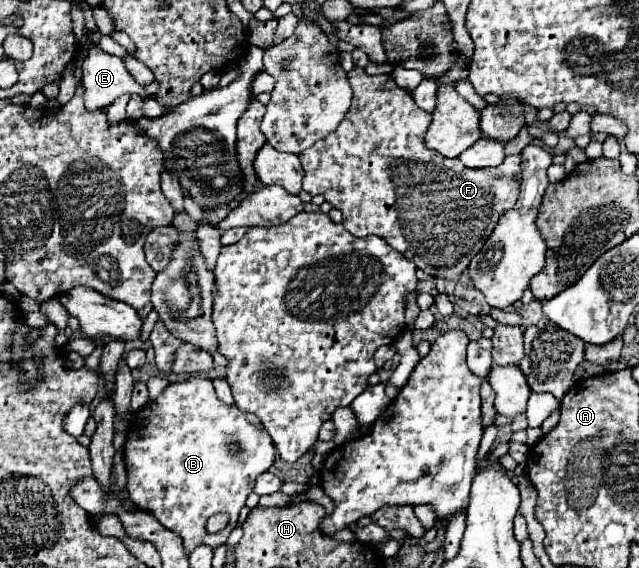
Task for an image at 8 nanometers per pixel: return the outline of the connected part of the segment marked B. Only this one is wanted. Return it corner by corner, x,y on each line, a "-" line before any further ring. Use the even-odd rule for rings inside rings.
194,376
186,382
170,384
156,400
148,402
140,412
134,414
134,424
128,426
124,458
128,470
130,500
140,510
146,510
156,516
162,526
182,536
184,548
186,552
190,552
198,544
208,544
212,548
226,544
228,534
236,526
246,496
254,488
256,476
272,466
276,458
276,448
270,440
270,434
260,424
258,416
242,412
238,406
226,406
218,400
212,380
-
218,512
226,512
230,516
230,522
224,530
208,534
206,520

